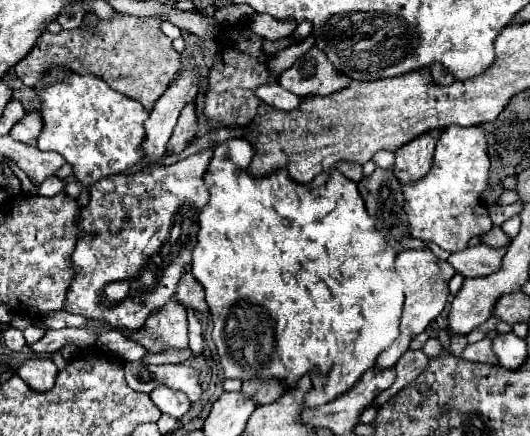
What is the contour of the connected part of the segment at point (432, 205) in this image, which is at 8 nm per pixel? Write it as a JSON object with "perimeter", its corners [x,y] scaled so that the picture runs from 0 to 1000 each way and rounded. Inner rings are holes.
{"perimeter":[[[909,289],[838,294],[823,326],[811,394],[796,413],[762,427],[762,486],[770,491],[774,541],[819,555],[845,578],[864,578],[879,569],[887,546],[925,528],[928,505],[906,463],[906,445],[921,427],[921,394],[921,326]]]}

